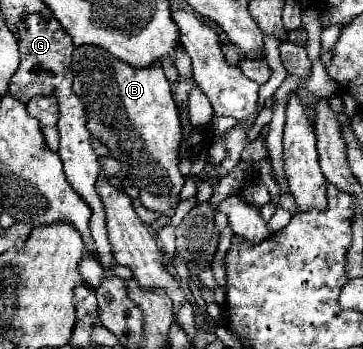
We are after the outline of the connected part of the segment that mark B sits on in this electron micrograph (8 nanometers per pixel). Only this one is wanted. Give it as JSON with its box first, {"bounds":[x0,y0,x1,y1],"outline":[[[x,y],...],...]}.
{"bounds":[72,45,184,217],"outline":[[[82,45],[74,49],[72,71],[74,93],[84,103],[88,131],[98,135],[112,157],[122,163],[128,181],[140,191],[142,205],[172,217],[184,185],[184,175],[178,171],[182,127],[162,67],[152,65],[138,69],[116,59],[102,47]]]}

